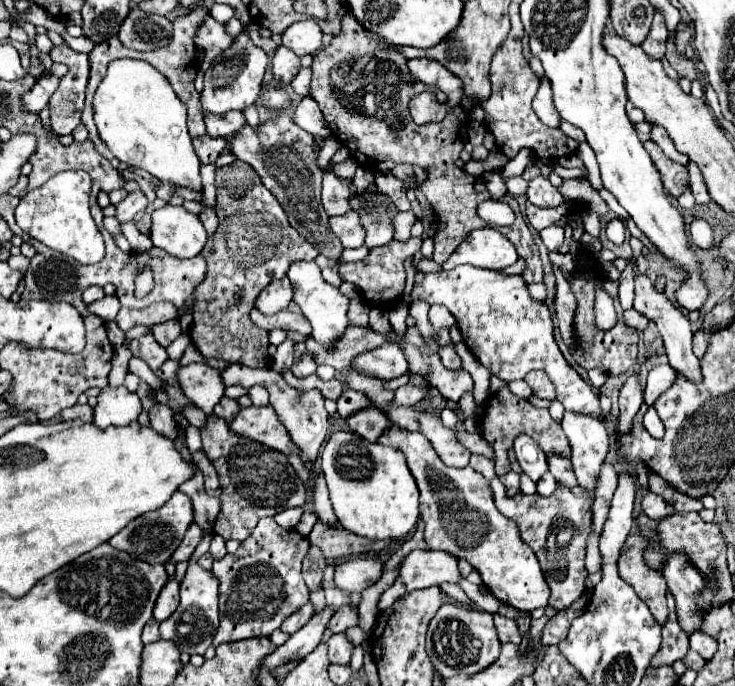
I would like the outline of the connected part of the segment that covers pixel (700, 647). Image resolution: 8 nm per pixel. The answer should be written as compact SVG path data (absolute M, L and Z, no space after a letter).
M694 632L694 634L690 634L690 650L698 652L704 660L710 660L716 652L716 640L706 634L702 636L700 632Z

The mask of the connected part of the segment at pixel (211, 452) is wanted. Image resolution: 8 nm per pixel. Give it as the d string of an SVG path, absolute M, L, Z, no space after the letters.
M210 416L208 418L208 424L202 428L202 452L210 458L212 466L216 468L218 472L218 478L220 478L220 488L222 488L222 494L220 494L220 512L218 512L218 518L214 522L214 534L220 534L224 540L246 540L250 530L258 524L260 518L264 516L274 516L286 508L294 508L294 506L302 506L306 502L306 488L304 488L304 482L302 478L294 472L294 468L290 466L286 454L274 450L274 448L268 448L264 444L258 444L250 438L242 438L238 434L230 434L228 426L226 426L226 420L222 418L216 418L216 416Z

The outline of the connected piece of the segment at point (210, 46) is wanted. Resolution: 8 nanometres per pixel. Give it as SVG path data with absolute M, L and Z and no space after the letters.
M208 14L200 28L196 30L196 36L194 36L194 46L202 52L202 68L208 68L208 64L212 62L212 56L224 52L226 48L232 46L232 42L236 40L234 36L228 34L226 30L228 24L224 22L218 22L212 14Z

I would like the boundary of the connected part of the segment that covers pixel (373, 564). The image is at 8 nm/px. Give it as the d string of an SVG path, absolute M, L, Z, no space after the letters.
M352 558L336 566L334 582L344 594L360 594L372 586L382 572L382 562L372 558Z

